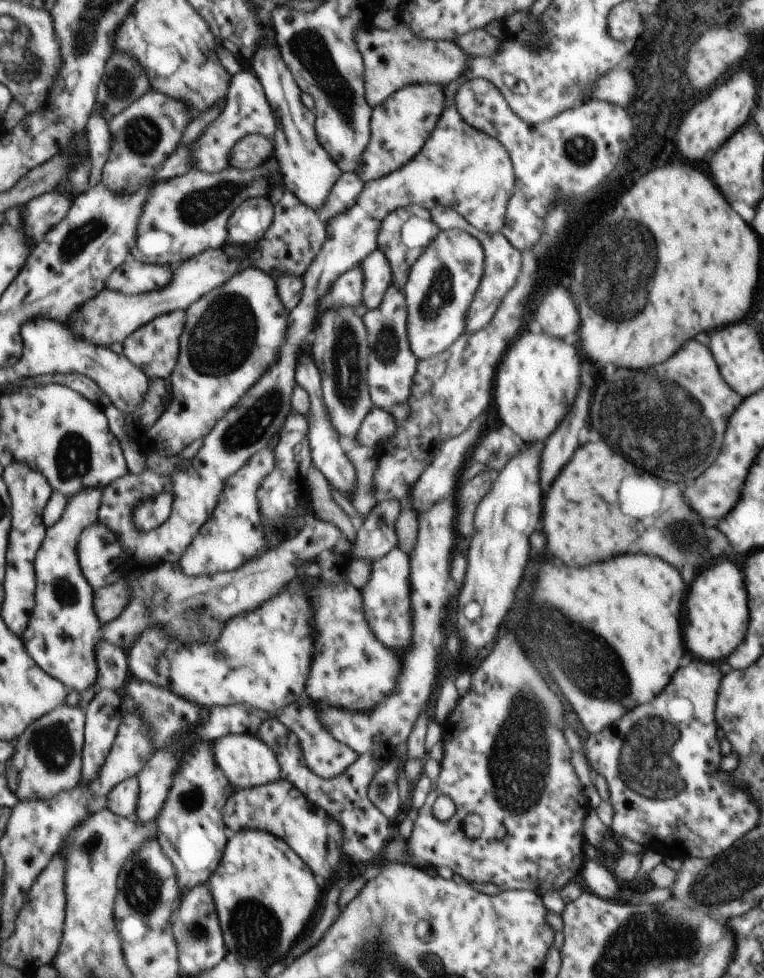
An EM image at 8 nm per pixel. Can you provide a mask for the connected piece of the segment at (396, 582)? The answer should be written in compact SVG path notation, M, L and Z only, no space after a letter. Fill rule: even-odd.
M394 547L386 556L372 561L372 574L364 588L359 589L363 598L364 616L374 636L394 650L404 650L410 642L410 558L401 548Z

